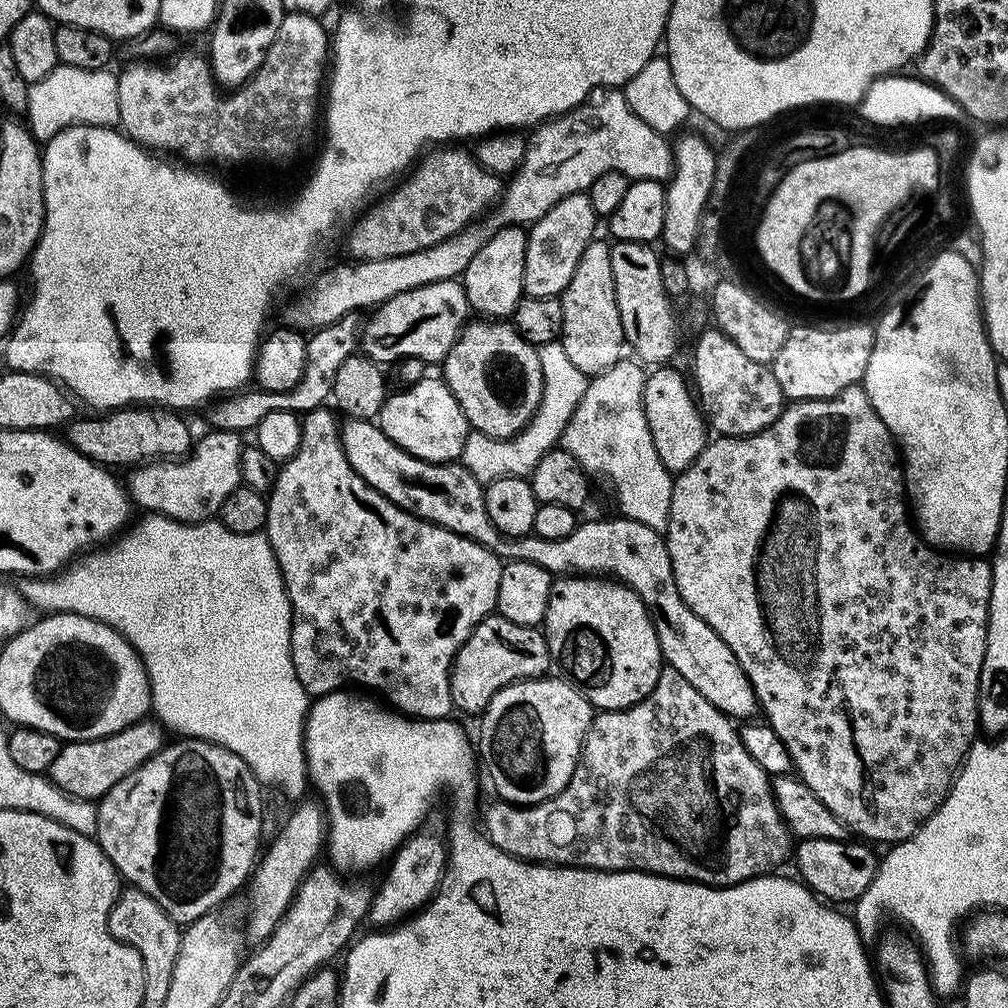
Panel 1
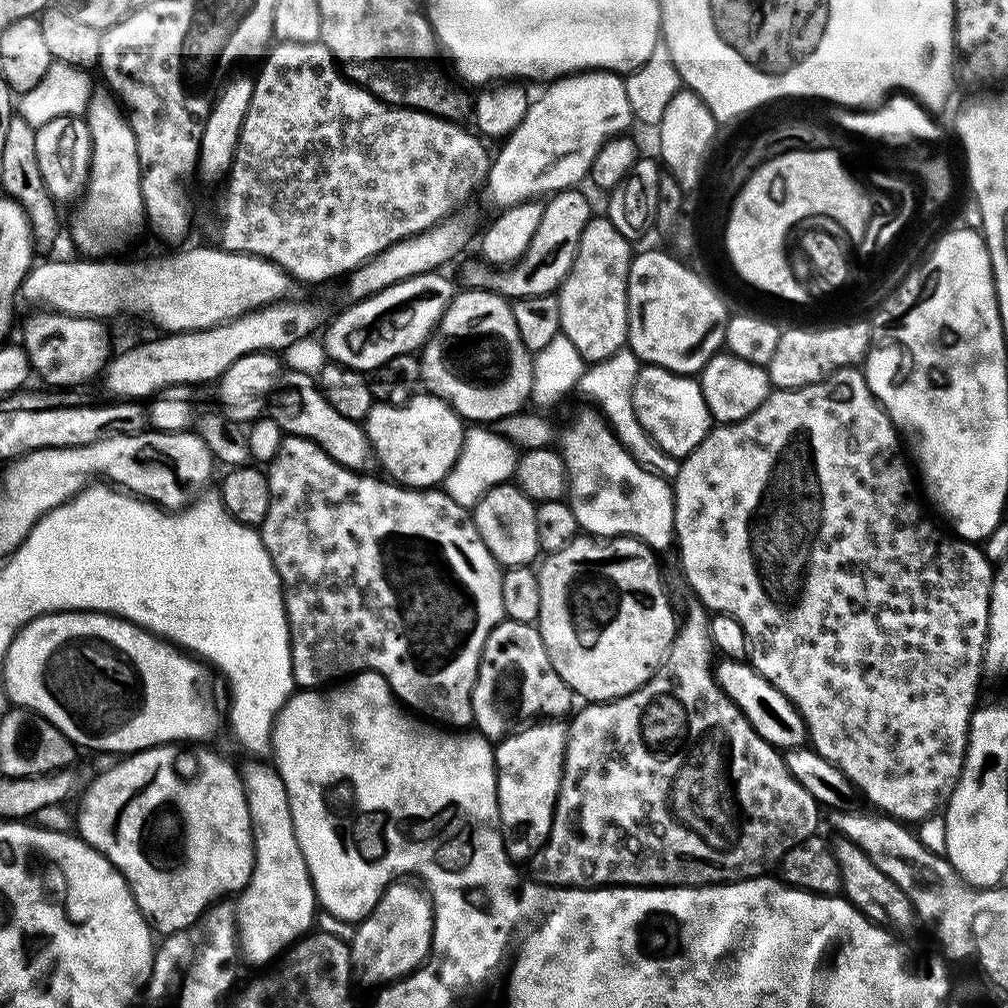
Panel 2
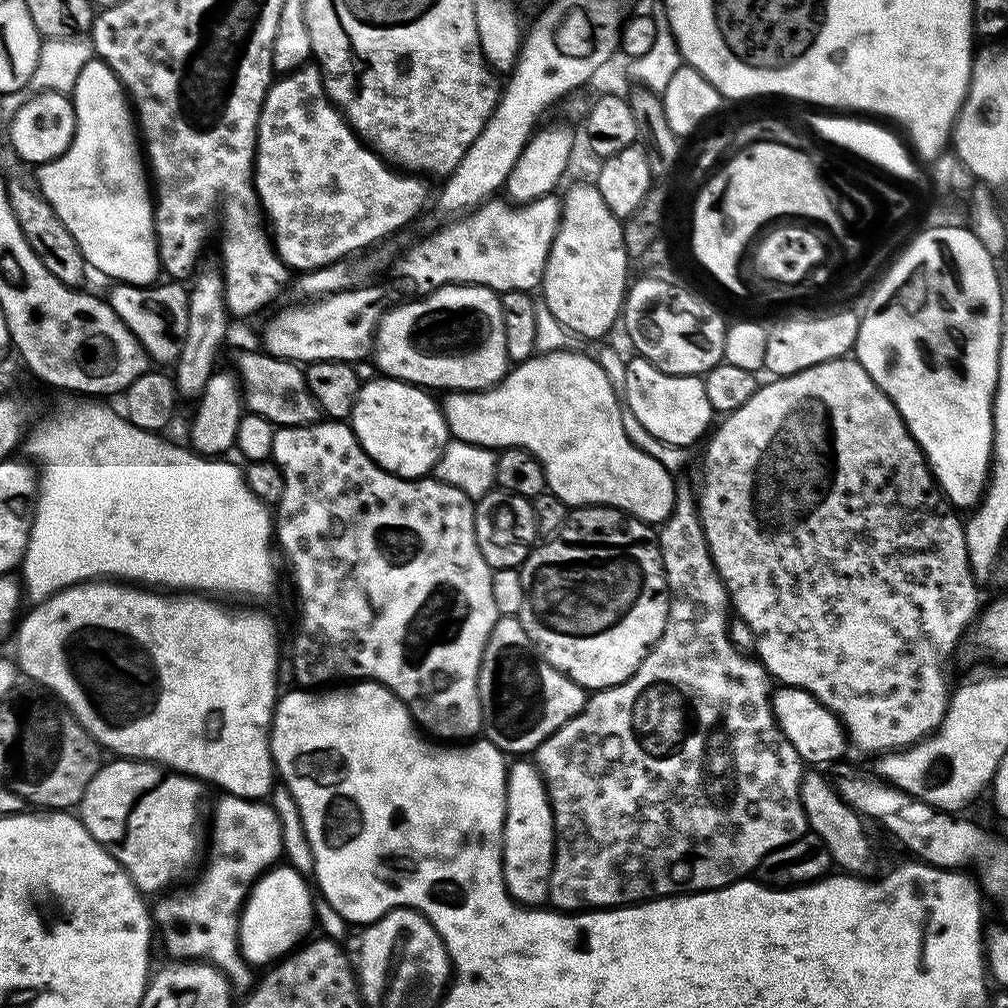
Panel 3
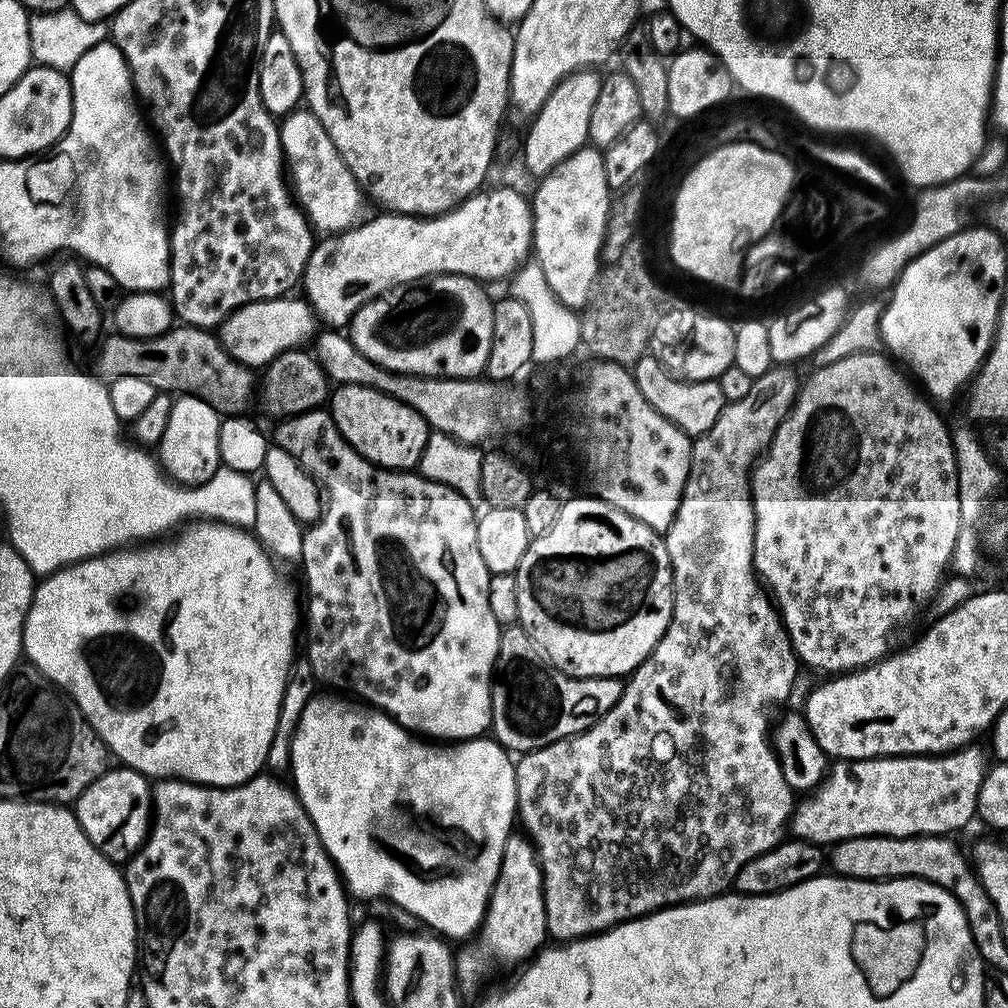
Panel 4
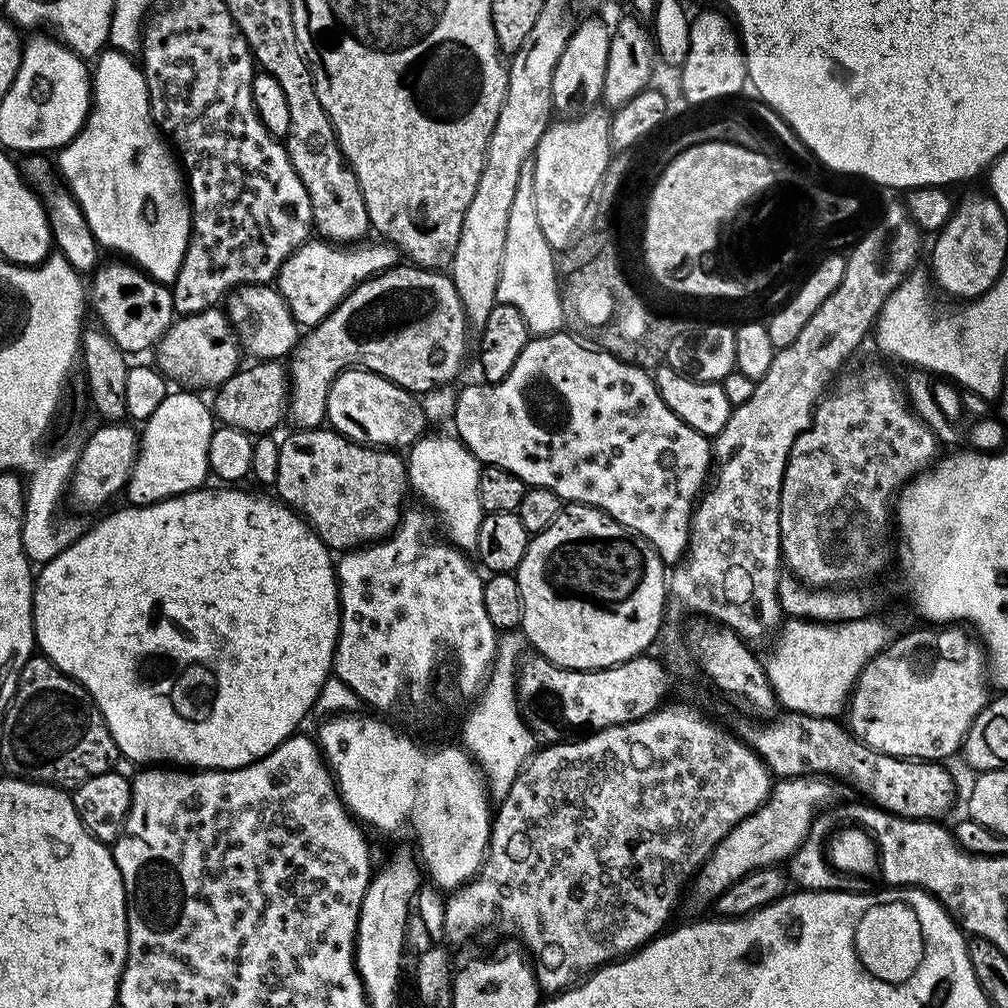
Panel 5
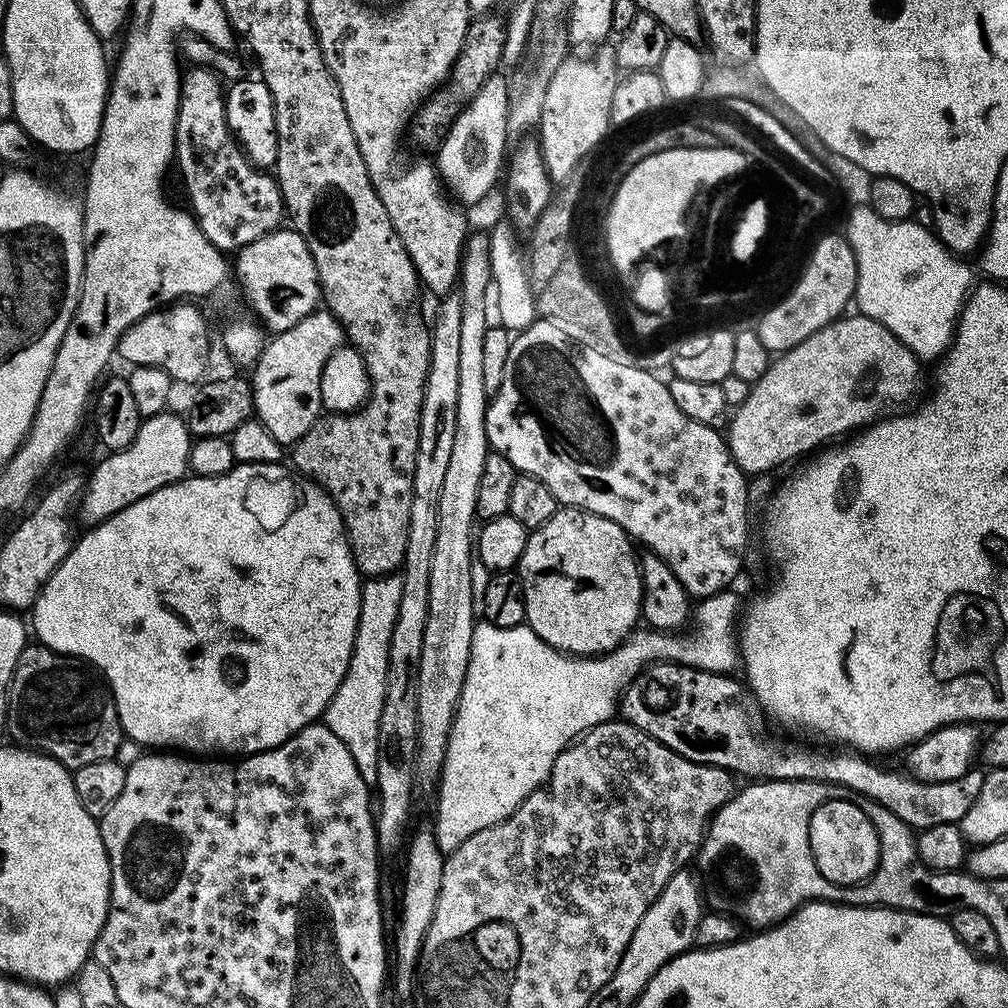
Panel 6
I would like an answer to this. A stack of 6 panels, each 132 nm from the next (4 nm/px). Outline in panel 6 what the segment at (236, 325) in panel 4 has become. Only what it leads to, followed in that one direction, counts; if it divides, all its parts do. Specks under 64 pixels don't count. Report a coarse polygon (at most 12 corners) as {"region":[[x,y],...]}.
{"region":[[176,302],[134,322],[116,352],[178,384],[205,377],[205,318]]}

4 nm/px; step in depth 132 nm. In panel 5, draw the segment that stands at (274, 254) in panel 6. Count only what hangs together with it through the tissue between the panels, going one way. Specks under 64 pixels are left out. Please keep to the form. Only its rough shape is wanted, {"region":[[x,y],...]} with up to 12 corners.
{"region":[[312,238],[278,273],[297,324],[321,324],[348,291],[395,266],[387,242]]}

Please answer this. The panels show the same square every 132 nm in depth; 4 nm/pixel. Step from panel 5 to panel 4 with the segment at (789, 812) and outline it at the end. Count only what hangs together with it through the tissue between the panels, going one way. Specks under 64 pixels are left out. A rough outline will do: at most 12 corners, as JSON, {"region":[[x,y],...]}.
{"region":[[976,746],[836,760],[790,832],[948,836],[977,819]]}

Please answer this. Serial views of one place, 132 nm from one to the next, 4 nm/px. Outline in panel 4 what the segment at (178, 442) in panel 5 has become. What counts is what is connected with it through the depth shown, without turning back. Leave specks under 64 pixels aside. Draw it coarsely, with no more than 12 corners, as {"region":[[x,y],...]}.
{"region":[[193,396],[173,401],[158,443],[168,478],[200,487],[221,465],[221,419]]}

